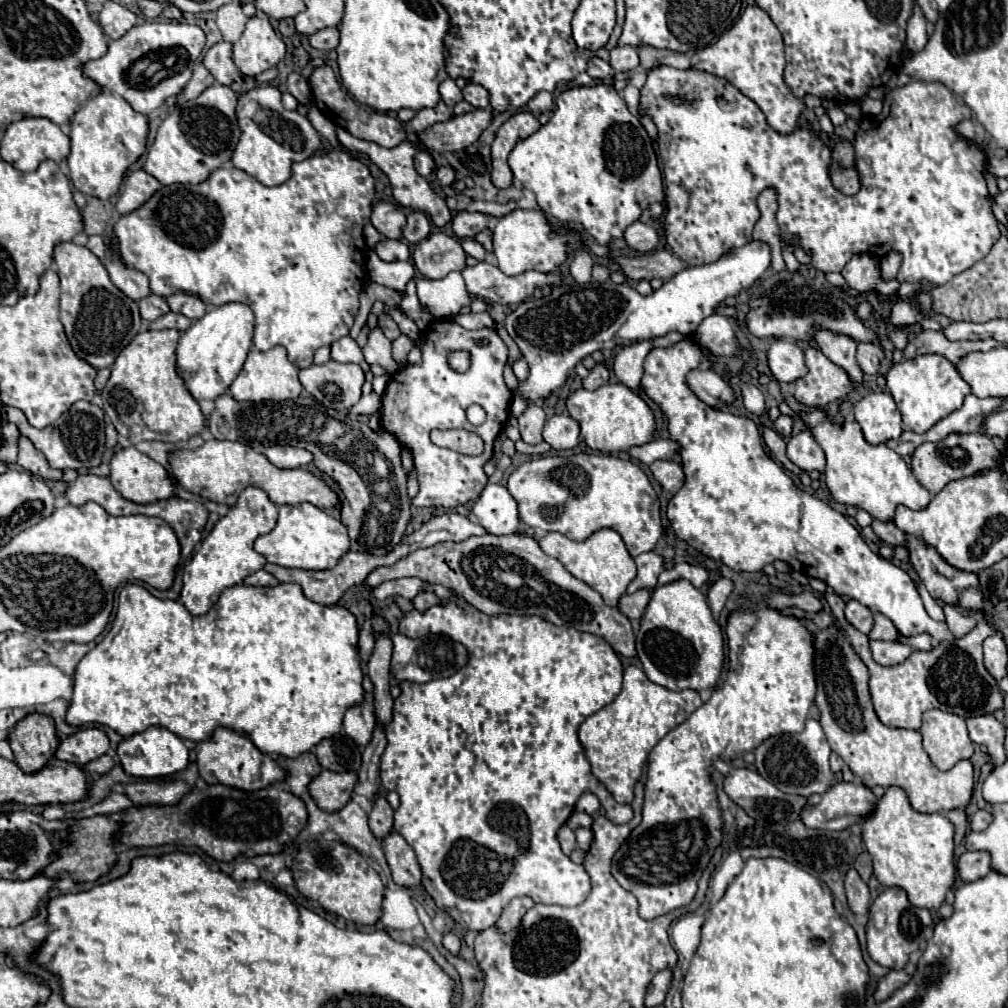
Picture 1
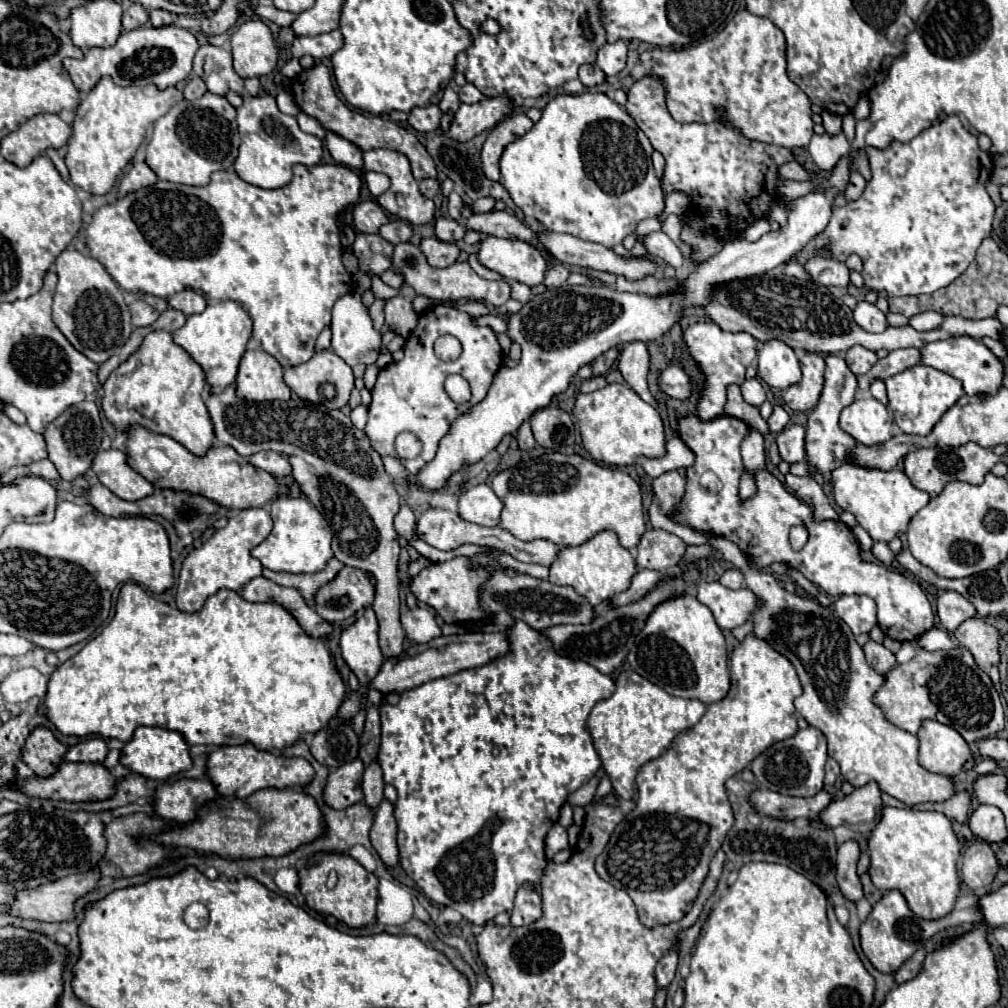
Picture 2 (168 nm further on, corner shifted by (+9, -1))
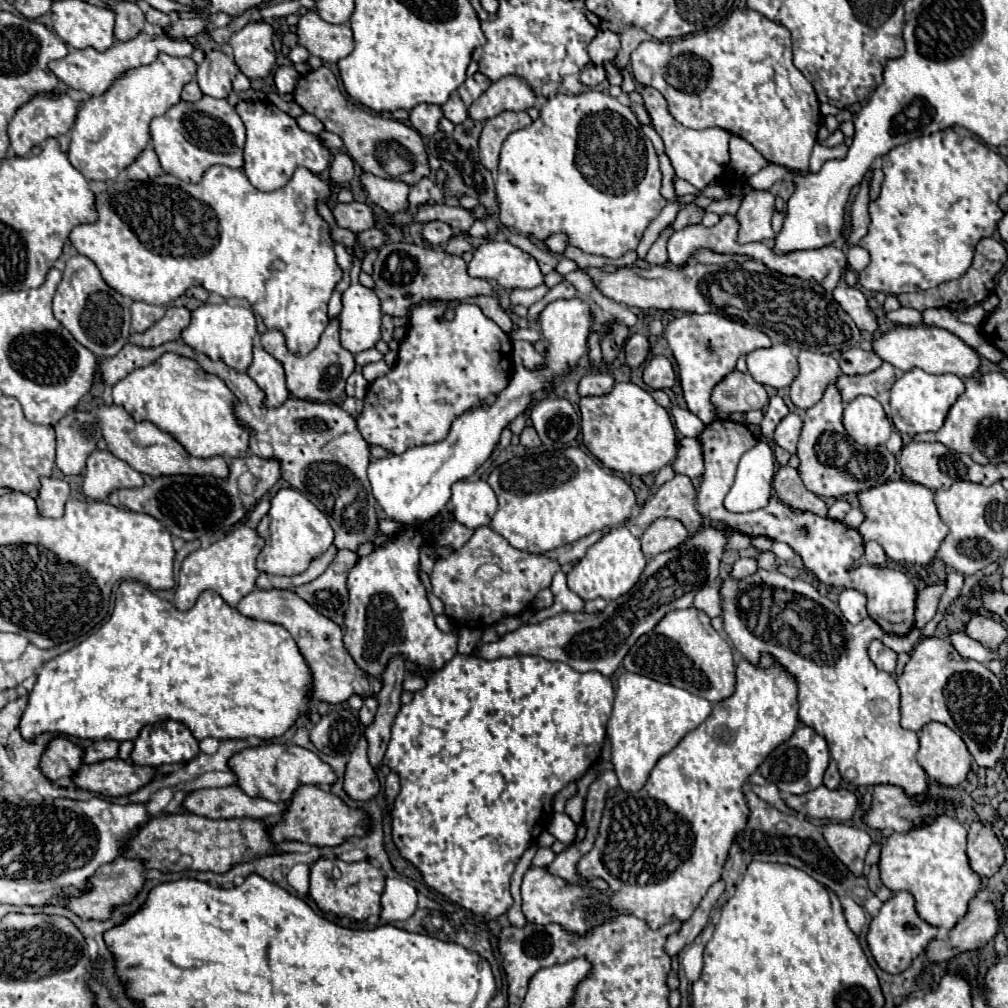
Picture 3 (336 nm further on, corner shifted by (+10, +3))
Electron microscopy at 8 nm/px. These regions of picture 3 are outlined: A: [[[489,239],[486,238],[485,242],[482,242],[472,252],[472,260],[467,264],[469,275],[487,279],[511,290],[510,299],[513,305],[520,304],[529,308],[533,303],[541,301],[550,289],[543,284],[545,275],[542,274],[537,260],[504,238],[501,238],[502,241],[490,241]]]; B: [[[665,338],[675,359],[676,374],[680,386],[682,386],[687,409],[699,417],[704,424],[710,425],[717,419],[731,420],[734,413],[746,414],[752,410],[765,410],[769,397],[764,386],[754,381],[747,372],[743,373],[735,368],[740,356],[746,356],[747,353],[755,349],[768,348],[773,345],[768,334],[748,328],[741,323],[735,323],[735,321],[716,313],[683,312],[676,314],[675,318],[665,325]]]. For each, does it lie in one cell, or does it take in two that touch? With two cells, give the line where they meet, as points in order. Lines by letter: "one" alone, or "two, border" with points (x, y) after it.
A: two, border (543, 284), (537, 284), (532, 288), (513, 289), (511, 291)
B: two, border (735, 369), (726, 374), (711, 389), (709, 394), (709, 402), (717, 418)

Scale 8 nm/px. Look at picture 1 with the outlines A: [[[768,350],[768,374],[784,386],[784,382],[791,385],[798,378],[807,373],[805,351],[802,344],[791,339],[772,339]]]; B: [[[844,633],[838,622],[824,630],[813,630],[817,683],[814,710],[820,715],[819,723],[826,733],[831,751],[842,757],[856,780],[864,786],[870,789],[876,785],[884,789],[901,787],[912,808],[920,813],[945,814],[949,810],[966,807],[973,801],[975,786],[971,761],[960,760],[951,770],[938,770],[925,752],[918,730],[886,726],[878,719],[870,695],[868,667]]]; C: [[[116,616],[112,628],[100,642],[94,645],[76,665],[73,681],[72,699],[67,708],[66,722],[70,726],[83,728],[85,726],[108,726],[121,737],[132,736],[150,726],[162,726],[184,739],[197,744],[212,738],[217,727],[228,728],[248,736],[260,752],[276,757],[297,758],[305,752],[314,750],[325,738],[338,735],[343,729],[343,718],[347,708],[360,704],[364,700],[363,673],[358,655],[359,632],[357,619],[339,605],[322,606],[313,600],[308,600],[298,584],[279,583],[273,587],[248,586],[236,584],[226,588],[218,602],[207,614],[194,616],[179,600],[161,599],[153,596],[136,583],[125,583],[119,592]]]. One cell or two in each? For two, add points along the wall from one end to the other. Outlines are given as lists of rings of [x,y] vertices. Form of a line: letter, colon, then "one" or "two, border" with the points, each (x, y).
A: one
B: one
C: one

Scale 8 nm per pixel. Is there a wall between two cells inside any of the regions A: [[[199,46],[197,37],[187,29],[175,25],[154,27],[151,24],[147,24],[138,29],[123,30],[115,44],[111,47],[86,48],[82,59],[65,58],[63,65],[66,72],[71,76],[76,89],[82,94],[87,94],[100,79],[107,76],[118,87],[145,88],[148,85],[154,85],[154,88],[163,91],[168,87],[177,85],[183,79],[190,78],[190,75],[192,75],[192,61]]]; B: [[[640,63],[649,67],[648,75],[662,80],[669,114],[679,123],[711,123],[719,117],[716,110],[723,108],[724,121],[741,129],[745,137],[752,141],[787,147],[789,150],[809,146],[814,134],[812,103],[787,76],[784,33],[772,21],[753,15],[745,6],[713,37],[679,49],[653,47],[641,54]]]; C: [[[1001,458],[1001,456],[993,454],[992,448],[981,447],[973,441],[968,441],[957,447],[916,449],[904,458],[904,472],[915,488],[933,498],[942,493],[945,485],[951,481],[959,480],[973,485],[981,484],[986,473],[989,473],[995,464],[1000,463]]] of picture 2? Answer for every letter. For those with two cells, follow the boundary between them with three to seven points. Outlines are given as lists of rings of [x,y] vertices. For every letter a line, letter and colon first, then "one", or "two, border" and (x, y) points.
A: one
B: one
C: one

